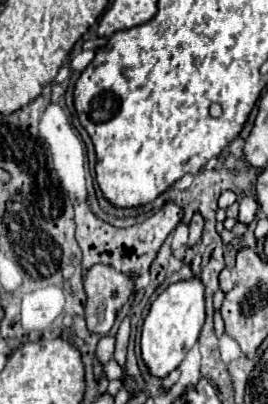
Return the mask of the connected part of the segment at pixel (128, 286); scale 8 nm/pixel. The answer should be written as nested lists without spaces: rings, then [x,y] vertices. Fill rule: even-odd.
[[[94,265],[86,273],[84,293],[88,331],[108,335],[110,327],[114,325],[118,309],[134,293],[134,279],[130,275],[114,271],[108,265]]]

